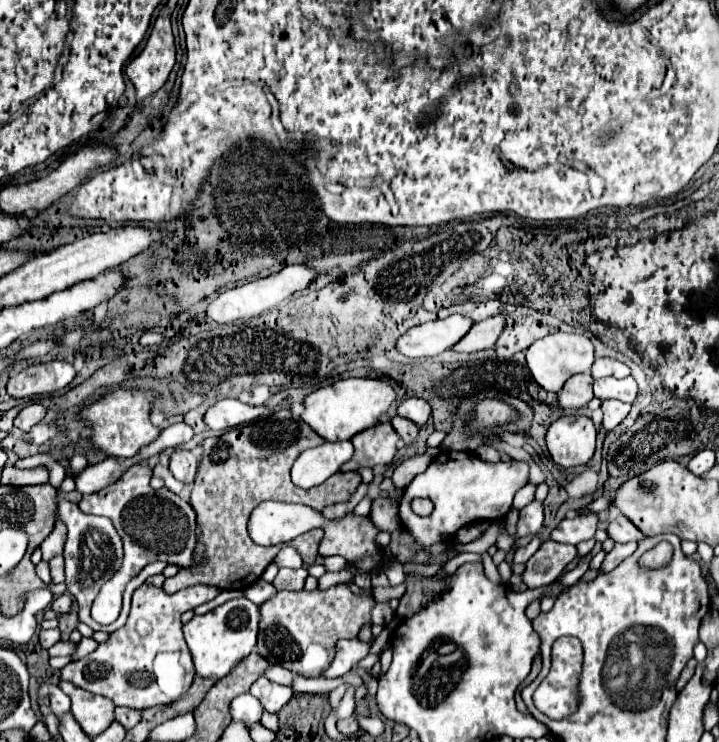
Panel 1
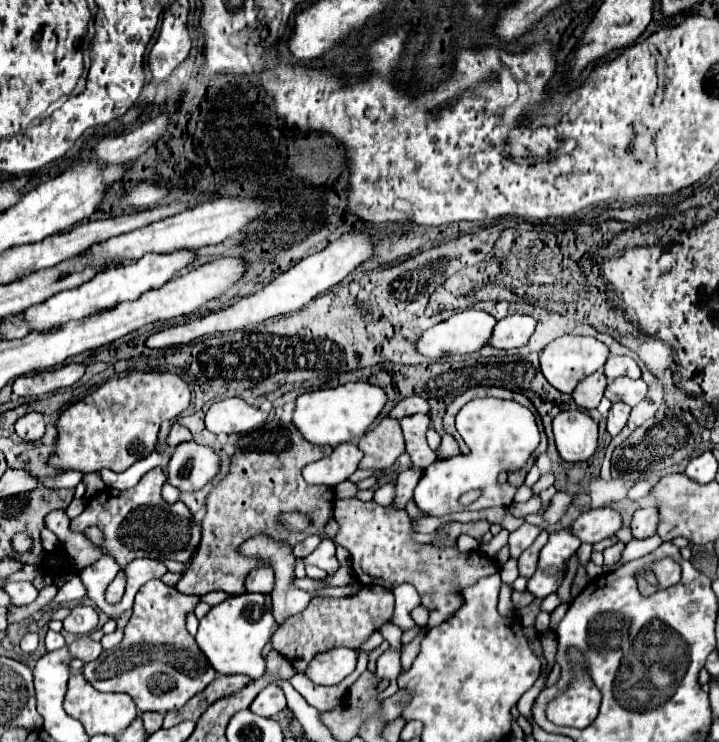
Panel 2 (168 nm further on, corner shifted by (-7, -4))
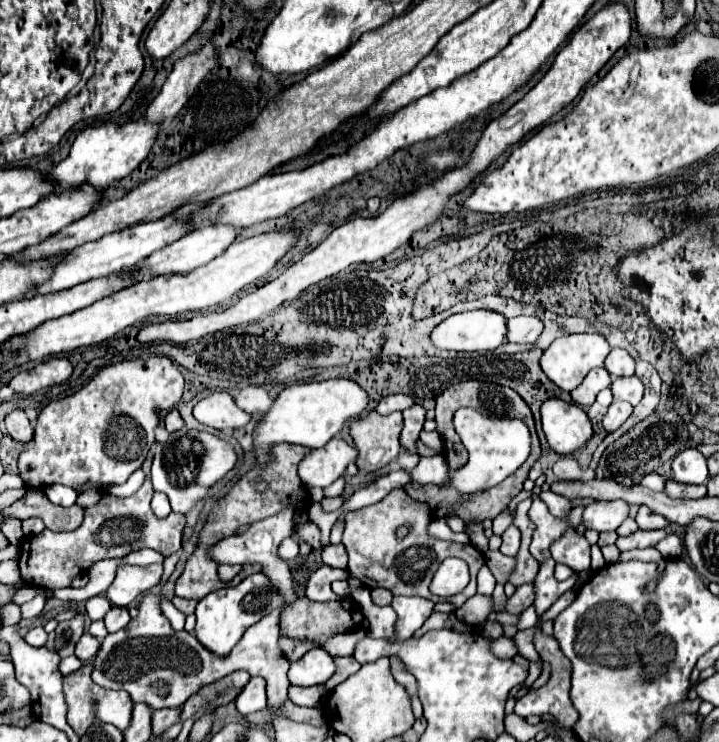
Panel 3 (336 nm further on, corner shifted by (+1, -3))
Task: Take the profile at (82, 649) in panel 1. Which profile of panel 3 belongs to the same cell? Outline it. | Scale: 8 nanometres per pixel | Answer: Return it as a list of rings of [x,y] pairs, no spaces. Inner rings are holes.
[[[111,607],[109,613],[105,615],[105,625],[109,633],[115,633],[119,629],[123,629],[129,623],[129,611],[125,607]]]

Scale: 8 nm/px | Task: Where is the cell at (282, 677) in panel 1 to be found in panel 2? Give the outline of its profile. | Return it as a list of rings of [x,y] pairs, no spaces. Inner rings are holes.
[[[361,650],[357,670],[343,684],[337,684],[337,686],[319,686],[315,682],[311,682],[305,674],[295,674],[289,682],[307,700],[309,706],[317,708],[319,712],[327,712],[327,710],[333,710],[333,706],[343,698],[343,692],[357,680],[357,676],[363,670],[367,670],[367,658],[369,658],[369,652]]]

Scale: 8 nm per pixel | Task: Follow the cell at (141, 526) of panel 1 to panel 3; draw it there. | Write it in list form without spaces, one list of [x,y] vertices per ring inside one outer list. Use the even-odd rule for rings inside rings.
[[[152,460],[144,461],[142,469],[145,469],[145,483],[135,495],[127,499],[119,499],[105,493],[97,505],[85,509],[85,519],[79,529],[71,533],[53,533],[45,529],[43,533],[35,537],[25,537],[25,543],[21,545],[21,553],[19,553],[19,569],[21,569],[21,577],[25,585],[61,589],[71,585],[75,573],[87,573],[89,567],[101,559],[125,557],[131,551],[137,551],[143,547],[155,549],[165,557],[179,551],[181,531],[185,527],[185,515],[171,513],[165,519],[157,519],[153,515],[149,507],[149,493],[153,493],[151,466]]]

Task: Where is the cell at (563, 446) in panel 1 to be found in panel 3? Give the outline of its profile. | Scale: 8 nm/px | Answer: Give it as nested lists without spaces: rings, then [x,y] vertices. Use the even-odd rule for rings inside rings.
[[[557,397],[541,405],[541,423],[551,449],[561,455],[573,453],[593,435],[587,413],[579,405],[565,403]]]

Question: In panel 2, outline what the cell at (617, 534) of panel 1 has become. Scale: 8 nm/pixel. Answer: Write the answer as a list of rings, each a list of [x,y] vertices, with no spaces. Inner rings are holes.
[[[655,506],[639,508],[633,514],[633,520],[631,520],[631,526],[629,526],[633,538],[643,540],[647,536],[653,536],[655,528],[657,528],[657,522],[659,522],[659,516],[657,516],[657,508]]]

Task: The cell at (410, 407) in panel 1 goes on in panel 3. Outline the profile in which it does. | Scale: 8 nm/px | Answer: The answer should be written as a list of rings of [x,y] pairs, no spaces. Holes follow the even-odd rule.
[[[389,395],[389,397],[383,397],[383,399],[377,403],[375,411],[377,411],[379,415],[389,415],[389,413],[393,413],[393,411],[403,411],[403,409],[407,409],[407,407],[411,407],[411,405],[413,405],[413,399],[411,399],[409,395]]]

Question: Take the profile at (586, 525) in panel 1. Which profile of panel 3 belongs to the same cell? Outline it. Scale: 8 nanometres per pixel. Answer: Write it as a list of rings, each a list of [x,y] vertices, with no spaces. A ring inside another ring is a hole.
[[[593,501],[585,507],[583,523],[595,531],[615,531],[629,517],[629,505],[625,501]]]

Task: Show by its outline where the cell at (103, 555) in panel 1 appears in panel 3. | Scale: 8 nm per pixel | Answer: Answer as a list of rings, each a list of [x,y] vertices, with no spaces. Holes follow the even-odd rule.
[[[153,563],[147,567],[119,567],[117,577],[107,589],[107,599],[117,607],[127,607],[139,595],[147,593],[155,585],[159,585],[163,575],[163,565]]]

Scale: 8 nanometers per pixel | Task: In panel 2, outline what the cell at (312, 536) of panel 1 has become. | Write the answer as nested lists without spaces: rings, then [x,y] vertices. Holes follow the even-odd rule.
[[[273,420],[259,430],[239,436],[235,448],[237,454],[231,456],[229,472],[207,494],[205,500],[207,512],[201,522],[203,526],[201,544],[191,560],[191,566],[185,570],[185,574],[175,586],[183,594],[203,596],[215,590],[223,590],[227,594],[243,594],[245,578],[251,574],[251,570],[271,566],[265,560],[239,554],[239,546],[245,540],[255,538],[259,534],[265,534],[291,548],[303,542],[309,534],[317,534],[321,540],[329,538],[325,526],[333,520],[333,504],[335,504],[333,488],[305,484],[301,468],[313,460],[329,456],[333,450],[331,446],[315,446],[307,442],[303,434],[299,434],[299,430],[295,430],[295,424],[281,424],[279,420]],[[294,511],[313,518],[309,532],[301,534],[285,532],[283,536],[279,536],[277,532],[281,526],[277,526],[277,516]]]

